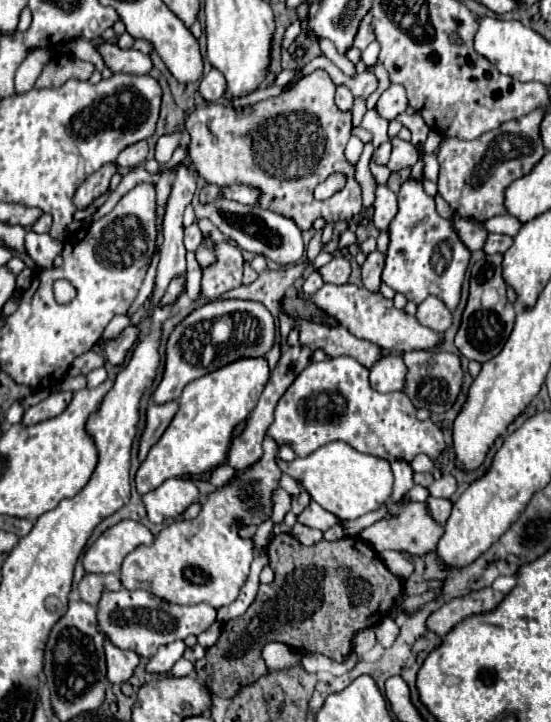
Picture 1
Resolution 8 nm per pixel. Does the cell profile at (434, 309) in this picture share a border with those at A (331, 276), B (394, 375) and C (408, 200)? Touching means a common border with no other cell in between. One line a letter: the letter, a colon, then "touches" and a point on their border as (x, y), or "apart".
A: apart
B: apart
C: touches (438, 298)

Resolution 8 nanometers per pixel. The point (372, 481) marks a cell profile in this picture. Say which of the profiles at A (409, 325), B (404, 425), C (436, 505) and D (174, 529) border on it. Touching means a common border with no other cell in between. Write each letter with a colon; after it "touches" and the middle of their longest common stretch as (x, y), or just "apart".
A: apart
B: touches (351, 447)
C: apart
D: touches (279, 466)

